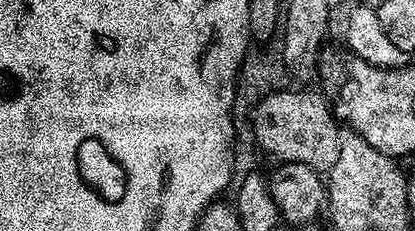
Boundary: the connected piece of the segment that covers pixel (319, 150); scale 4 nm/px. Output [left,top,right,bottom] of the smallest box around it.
[253,87,339,173]

